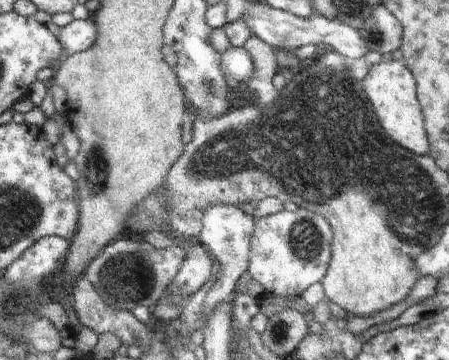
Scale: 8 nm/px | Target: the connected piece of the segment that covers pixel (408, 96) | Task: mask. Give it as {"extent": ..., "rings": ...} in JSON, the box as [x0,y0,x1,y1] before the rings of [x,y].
{"extent":[362,59,430,156],"rings":[[[392,59],[387,62],[378,62],[368,70],[364,76],[362,88],[366,94],[366,100],[370,100],[370,106],[380,122],[380,126],[398,146],[408,148],[416,156],[429,155],[430,144],[426,138],[424,118],[422,110],[416,98],[416,81],[406,65]]]}

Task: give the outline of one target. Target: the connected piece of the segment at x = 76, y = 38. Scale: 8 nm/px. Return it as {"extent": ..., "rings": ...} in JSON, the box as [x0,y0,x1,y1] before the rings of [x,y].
{"extent":[57,16,98,55],"rings":[[[91,16],[87,20],[75,19],[60,30],[57,40],[62,48],[66,48],[66,55],[77,54],[89,50],[98,36],[98,28]]]}

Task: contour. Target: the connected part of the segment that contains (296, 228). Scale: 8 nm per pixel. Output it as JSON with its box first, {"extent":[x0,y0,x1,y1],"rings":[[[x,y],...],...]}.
{"extent":[247,207,332,297],"rings":[[[299,207],[290,212],[283,209],[271,216],[255,218],[247,271],[270,296],[301,297],[308,286],[321,282],[326,274],[331,260],[332,240],[332,226],[312,210]]]}

